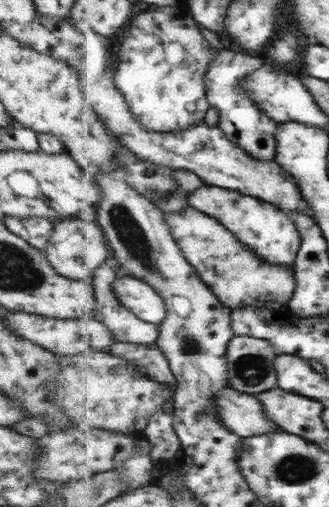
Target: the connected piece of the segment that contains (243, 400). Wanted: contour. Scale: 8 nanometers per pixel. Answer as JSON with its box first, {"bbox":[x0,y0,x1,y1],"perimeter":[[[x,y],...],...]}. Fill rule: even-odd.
{"bbox":[215,387,282,438],"perimeter":[[[226,387],[217,394],[215,406],[222,425],[226,425],[232,433],[242,438],[282,432],[267,417],[265,408],[256,395]]]}

